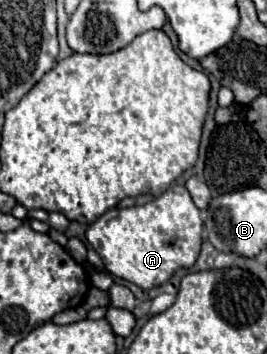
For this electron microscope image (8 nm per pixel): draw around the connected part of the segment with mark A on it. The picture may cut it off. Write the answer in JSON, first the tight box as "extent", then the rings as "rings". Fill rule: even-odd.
{"extent":[86,184,202,288],"rings":[[[174,184],[144,206],[110,208],[88,226],[86,240],[102,256],[112,276],[140,288],[154,288],[168,282],[174,270],[190,268],[196,262],[202,244],[200,210],[192,202],[188,190]]]}

